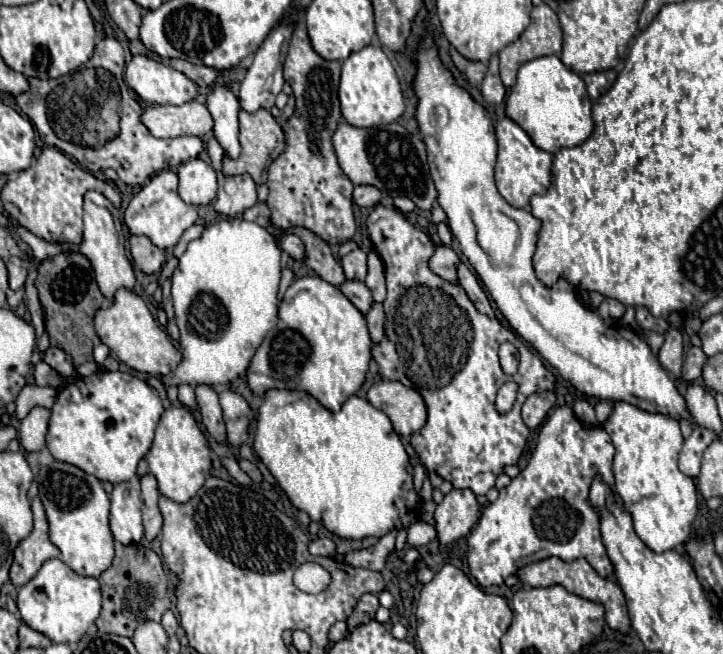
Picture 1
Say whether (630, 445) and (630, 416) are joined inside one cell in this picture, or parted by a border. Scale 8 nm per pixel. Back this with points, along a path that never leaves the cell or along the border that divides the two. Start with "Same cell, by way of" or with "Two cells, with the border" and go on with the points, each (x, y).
Same cell, by way of (634, 430)

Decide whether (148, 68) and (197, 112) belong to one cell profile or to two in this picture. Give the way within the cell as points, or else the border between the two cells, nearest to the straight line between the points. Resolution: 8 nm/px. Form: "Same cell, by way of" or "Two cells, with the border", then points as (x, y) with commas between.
Two cells, with the border (149, 105), (171, 104), (181, 106), (182, 104), (189, 102), (190, 100), (197, 99)

